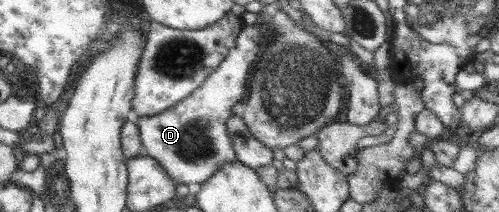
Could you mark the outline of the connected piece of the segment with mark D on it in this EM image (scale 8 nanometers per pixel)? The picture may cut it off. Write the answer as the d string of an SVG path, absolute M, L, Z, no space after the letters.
M243 25L234 48L205 81L190 96L157 116L135 117L141 132L144 154L151 156L176 183L194 184L206 182L219 166L236 162L225 122L234 114L237 102L246 98L246 80L250 76L250 64L255 61L257 51L262 48L268 32L261 26Z

